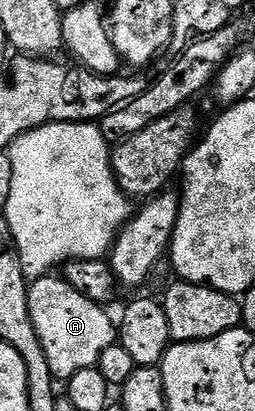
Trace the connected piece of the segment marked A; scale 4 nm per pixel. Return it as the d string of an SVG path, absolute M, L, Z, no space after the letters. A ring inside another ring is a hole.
M60 275L40 276L29 284L29 317L47 356L47 366L51 366L58 381L67 382L79 370L96 368L99 354L118 343L118 325L105 312L108 311L102 305L83 298Z

